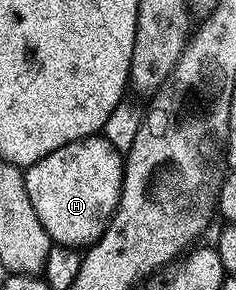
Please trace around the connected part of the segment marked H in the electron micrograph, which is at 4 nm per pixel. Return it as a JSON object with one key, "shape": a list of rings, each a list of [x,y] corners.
{"shape":[[[103,137],[80,139],[63,149],[55,149],[43,161],[24,168],[27,197],[35,205],[35,217],[43,221],[54,243],[78,249],[97,242],[113,217],[121,196],[123,157]]]}

